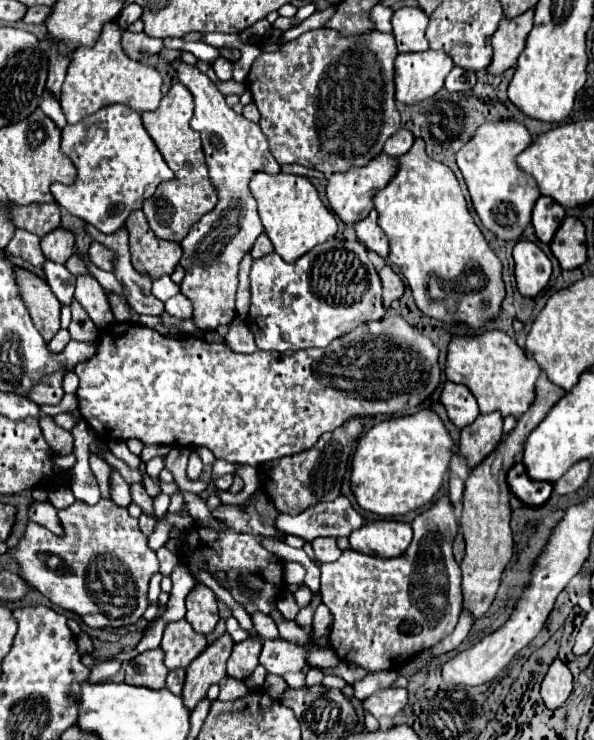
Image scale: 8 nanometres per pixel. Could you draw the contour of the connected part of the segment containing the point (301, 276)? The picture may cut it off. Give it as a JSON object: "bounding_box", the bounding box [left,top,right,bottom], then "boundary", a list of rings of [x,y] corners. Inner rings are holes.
{"bounding_box":[249,239,385,351],"boundary":[[[329,239],[323,245],[313,247],[293,265],[285,263],[277,253],[269,253],[253,261],[251,271],[251,311],[249,329],[255,335],[255,343],[265,351],[299,351],[309,347],[327,347],[331,339],[337,339],[353,327],[385,317],[385,307],[381,303],[381,281],[367,257],[367,247],[359,241]]]}

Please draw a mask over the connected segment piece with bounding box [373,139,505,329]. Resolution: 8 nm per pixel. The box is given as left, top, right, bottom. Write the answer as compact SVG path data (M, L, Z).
M415 139L409 153L397 159L401 167L395 179L391 179L385 189L377 191L373 201L379 213L377 223L389 239L389 259L399 267L403 279L411 287L417 309L437 321L449 325L463 323L469 329L481 329L489 321L499 319L501 301L505 299L505 285L501 277L503 267L493 249L487 245L481 229L475 225L457 177L447 165L427 157L425 143L421 143L421 139Z

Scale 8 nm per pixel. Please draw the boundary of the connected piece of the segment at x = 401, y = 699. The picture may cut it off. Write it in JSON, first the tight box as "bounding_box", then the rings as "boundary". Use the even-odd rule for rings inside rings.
{"bounding_box":[363,689,407,719],"boundary":[[[379,689],[363,701],[363,711],[371,713],[375,719],[387,715],[395,717],[407,703],[407,689]]]}

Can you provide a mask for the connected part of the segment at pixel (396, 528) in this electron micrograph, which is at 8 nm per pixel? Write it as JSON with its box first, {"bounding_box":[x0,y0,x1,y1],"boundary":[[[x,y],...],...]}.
{"bounding_box":[349,521,411,557],"boundary":[[[369,521],[353,531],[349,541],[351,549],[375,557],[399,557],[411,543],[411,525],[401,521]]]}

